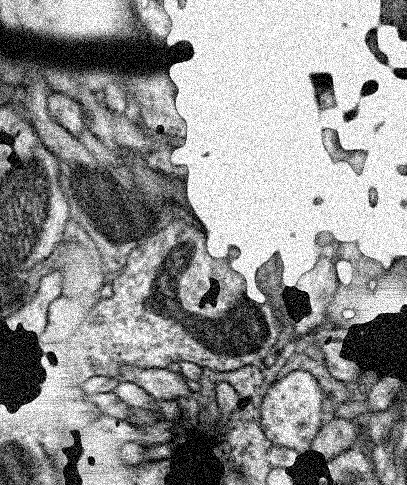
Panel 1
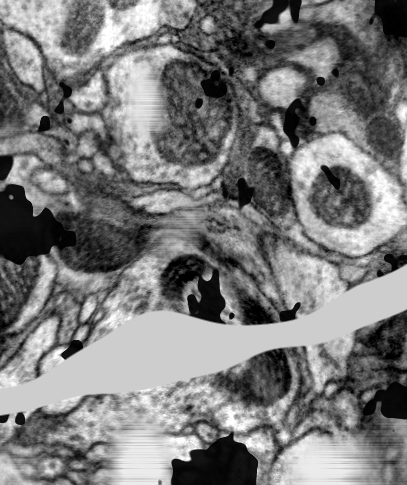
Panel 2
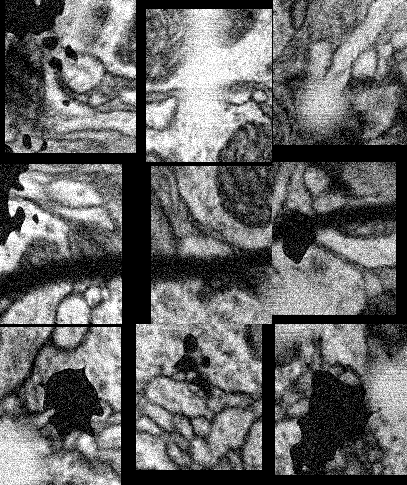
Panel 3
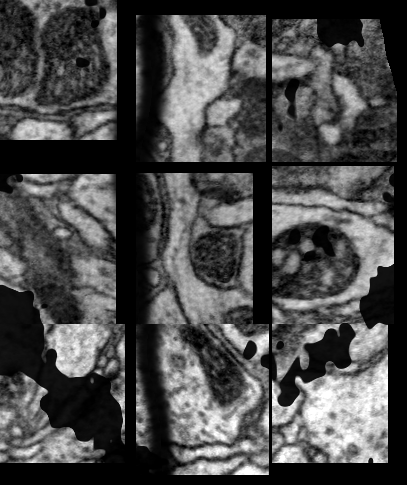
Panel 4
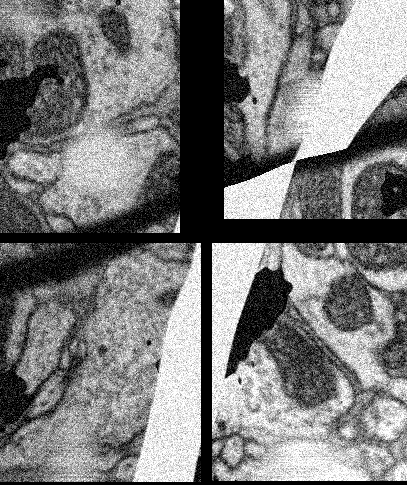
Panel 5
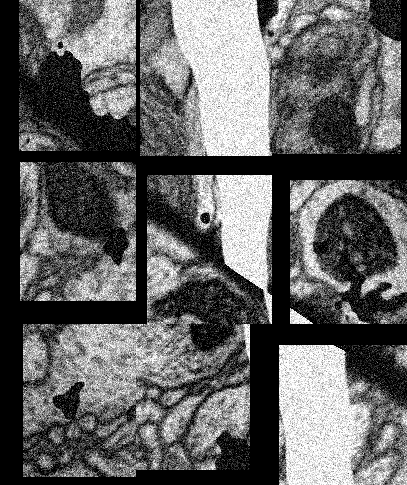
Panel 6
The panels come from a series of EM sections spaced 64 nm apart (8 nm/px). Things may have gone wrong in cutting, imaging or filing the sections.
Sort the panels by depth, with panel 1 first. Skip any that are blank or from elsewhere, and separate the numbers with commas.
1, 2, 3, 6, 5, 4

